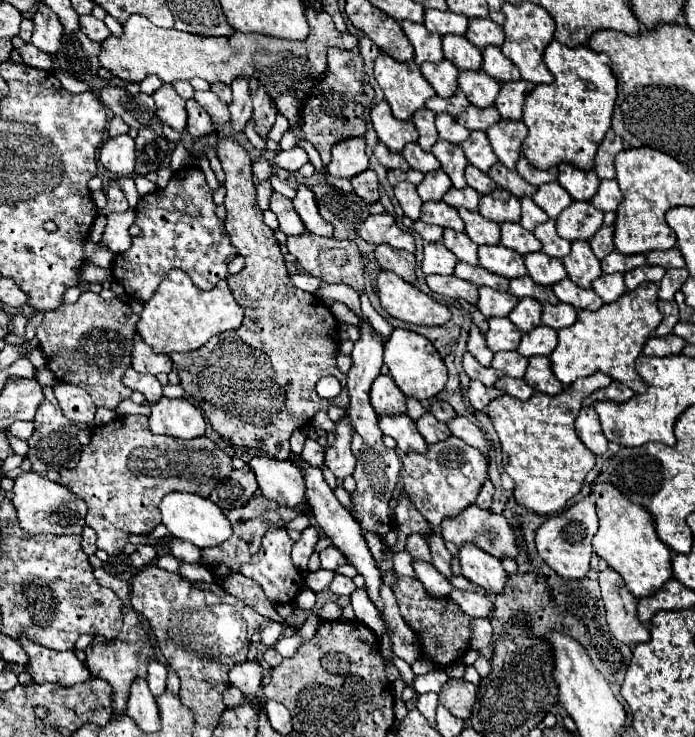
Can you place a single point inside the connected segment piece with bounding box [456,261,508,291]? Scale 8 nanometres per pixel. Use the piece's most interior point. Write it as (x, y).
(475, 273)

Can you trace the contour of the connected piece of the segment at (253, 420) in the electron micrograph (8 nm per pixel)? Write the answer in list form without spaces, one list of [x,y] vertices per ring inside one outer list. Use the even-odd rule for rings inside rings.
[[[222,139],[218,141],[218,157],[226,171],[226,233],[232,245],[238,249],[238,253],[246,259],[246,267],[240,273],[230,275],[226,279],[234,299],[244,309],[244,321],[242,327],[238,327],[236,331],[220,333],[196,351],[172,353],[170,359],[174,363],[174,369],[180,377],[180,385],[184,387],[186,395],[194,401],[194,405],[202,409],[204,417],[212,423],[214,431],[218,431],[224,439],[232,441],[238,447],[256,449],[272,459],[288,459],[288,441],[294,429],[310,427],[310,419],[318,411],[328,411],[330,405],[338,405],[342,409],[346,409],[348,405],[348,393],[344,389],[346,375],[340,373],[336,367],[336,355],[340,345],[338,321],[330,313],[330,309],[320,301],[320,297],[300,291],[292,285],[274,231],[262,221],[262,209],[256,203],[256,189],[252,183],[252,165],[248,153],[236,141]],[[324,375],[334,375],[340,381],[342,393],[338,397],[318,397],[316,383]]]

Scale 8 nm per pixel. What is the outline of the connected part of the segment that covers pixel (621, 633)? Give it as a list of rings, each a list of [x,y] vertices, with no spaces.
[[[608,567],[600,573],[600,589],[612,635],[626,645],[648,641],[650,631],[646,629],[646,625],[640,623],[636,615],[636,597],[628,591],[624,579]]]

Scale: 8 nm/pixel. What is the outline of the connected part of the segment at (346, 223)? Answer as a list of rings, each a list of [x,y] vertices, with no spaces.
[[[328,183],[314,185],[310,189],[316,195],[316,205],[318,205],[318,211],[320,211],[322,219],[334,225],[334,237],[354,241],[360,247],[362,253],[372,253],[374,245],[362,241],[356,235],[356,229],[370,215],[364,199],[360,199],[354,191],[344,193],[344,191],[336,189],[336,187],[328,185]]]

